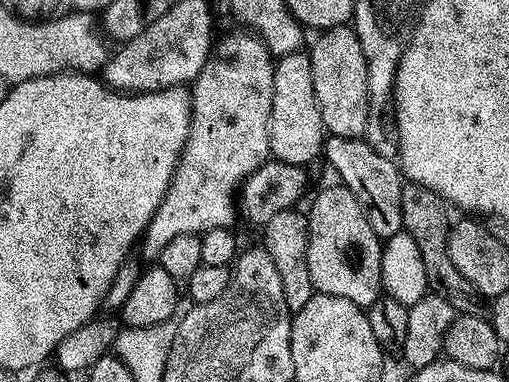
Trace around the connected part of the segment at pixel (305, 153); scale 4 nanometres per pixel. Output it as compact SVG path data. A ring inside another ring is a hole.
M291 51L275 60L274 97L270 109L268 145L271 154L281 163L304 167L321 158L326 132L318 101L314 97L314 77L310 69L311 54Z

